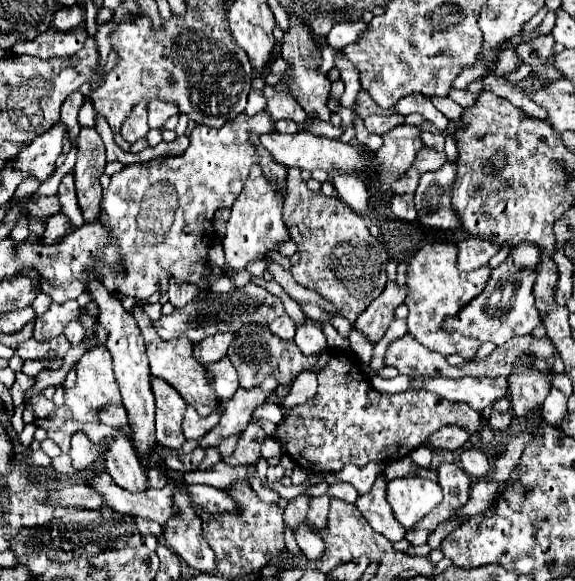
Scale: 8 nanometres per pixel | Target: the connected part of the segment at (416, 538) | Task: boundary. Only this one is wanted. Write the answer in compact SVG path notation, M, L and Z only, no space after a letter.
M442 463L436 469L436 475L438 475L440 487L444 489L444 501L438 507L434 507L418 525L406 531L404 539L414 547L424 545L428 535L468 501L468 491L472 481L456 463Z

